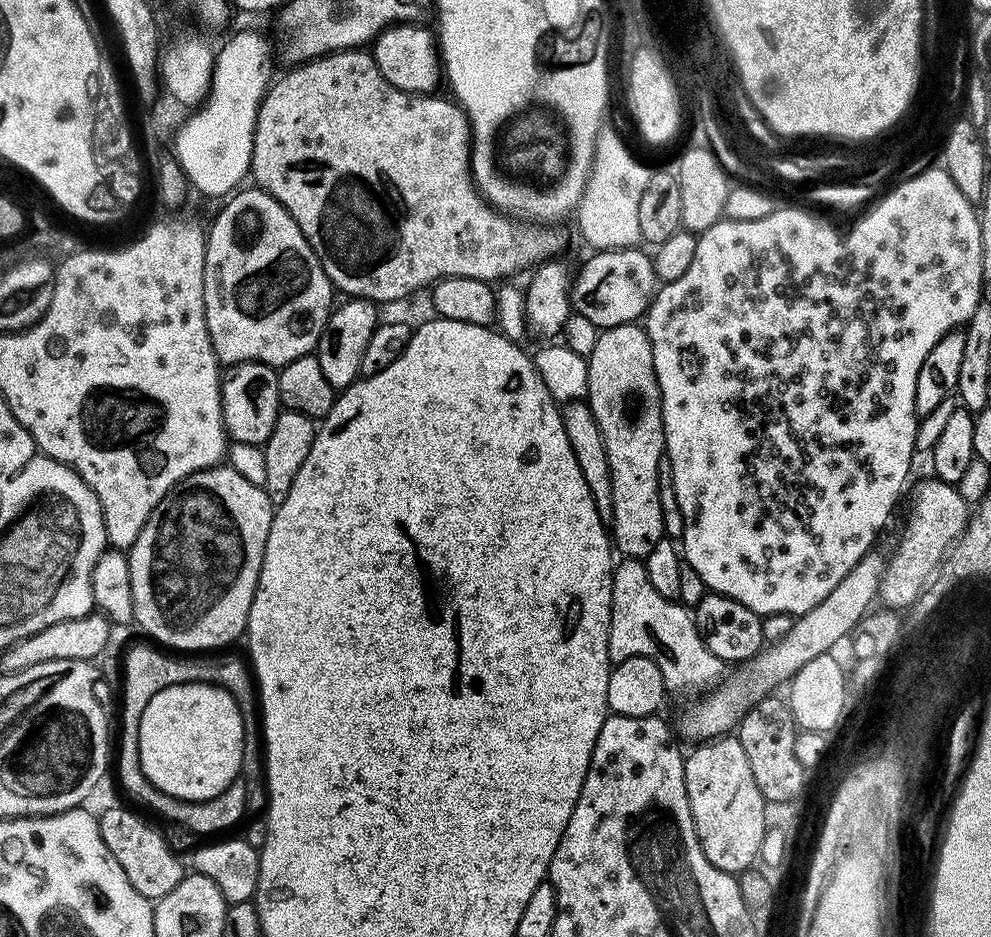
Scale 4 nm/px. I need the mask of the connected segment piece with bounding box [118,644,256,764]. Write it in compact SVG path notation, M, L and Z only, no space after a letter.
M131 645L122 660L122 681L120 684L120 700L122 696L122 736L118 751L128 760L128 764L141 762L140 747L138 746L138 730L141 726L142 711L155 694L166 686L180 684L219 684L227 689L235 698L239 708L250 708L256 696L248 693L253 679L249 667L236 658L214 658L210 654L196 654L193 656L175 656L153 645Z

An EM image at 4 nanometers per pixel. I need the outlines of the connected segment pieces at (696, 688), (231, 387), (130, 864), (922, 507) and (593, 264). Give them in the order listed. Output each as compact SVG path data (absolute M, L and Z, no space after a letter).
M624 558L612 569L608 656L613 665L626 662L631 656L650 658L650 662L662 670L664 687L669 693L685 692L688 696L699 697L726 676L724 661L710 654L706 642L702 642L693 613L675 600L662 598L662 594L654 590L643 560Z
M256 360L235 365L229 372L232 373L229 376L227 373L220 386L228 435L235 443L237 440L240 444L263 446L270 438L270 430L274 430L274 422L282 411L278 390L280 373L271 364L259 364Z
M108 808L99 813L100 829L102 830L102 842L106 842L106 850L114 854L118 866L130 878L130 886L138 890L138 894L145 896L147 900L161 900L178 882L182 882L186 875L186 869L180 865L178 857L172 853L172 848L143 820L135 816L128 808Z
M937 478L929 479L922 481L916 488L916 501L912 504L912 521L908 524L909 532L904 536L904 545L893 554L892 558L890 556L890 563L887 565L886 575L883 578L884 596L885 594L896 596L900 588L904 587L915 589L916 579L923 572L935 573L946 555L943 544L947 545L956 540L968 525L970 504L962 498L957 485L947 484Z
M643 247L593 251L593 256L575 273L572 306L579 319L594 322L597 330L635 324L647 313L658 291L651 255Z

